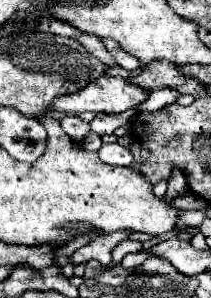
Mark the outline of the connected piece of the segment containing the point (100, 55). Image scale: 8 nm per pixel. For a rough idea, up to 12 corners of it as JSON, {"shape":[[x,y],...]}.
{"shape":[[80,34],[78,40],[104,64],[114,64],[100,38]]}

